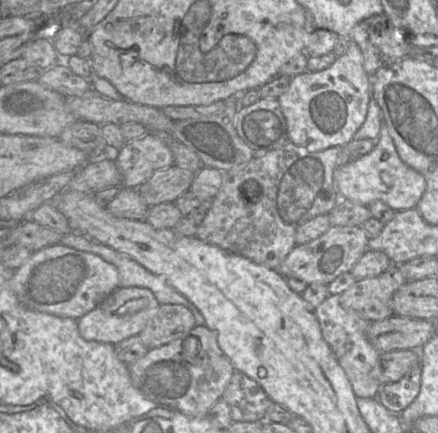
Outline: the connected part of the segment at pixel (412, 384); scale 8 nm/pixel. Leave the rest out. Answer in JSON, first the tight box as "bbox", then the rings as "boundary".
{"bbox":[377,366,422,414],"boundary":[[[415,366],[399,381],[382,385],[377,398],[389,411],[400,414],[417,397],[421,388],[422,366]]]}

